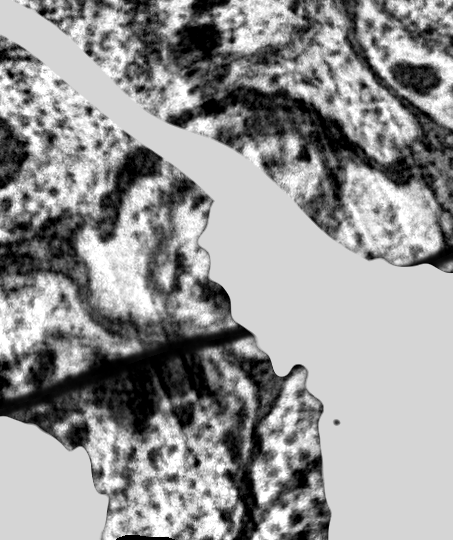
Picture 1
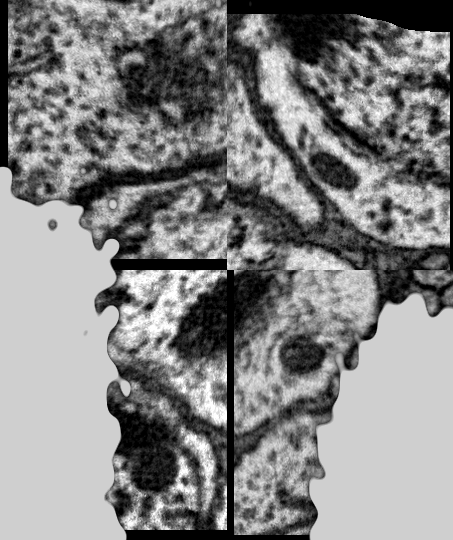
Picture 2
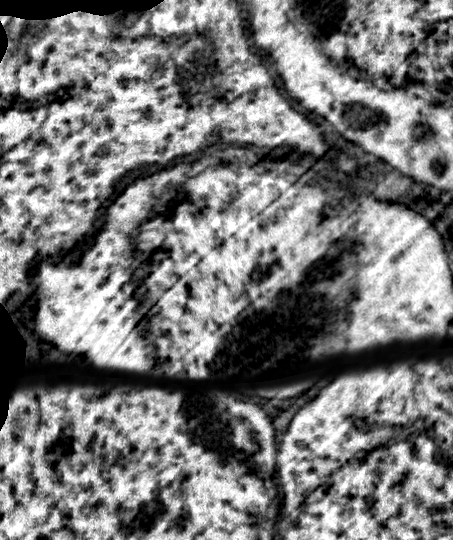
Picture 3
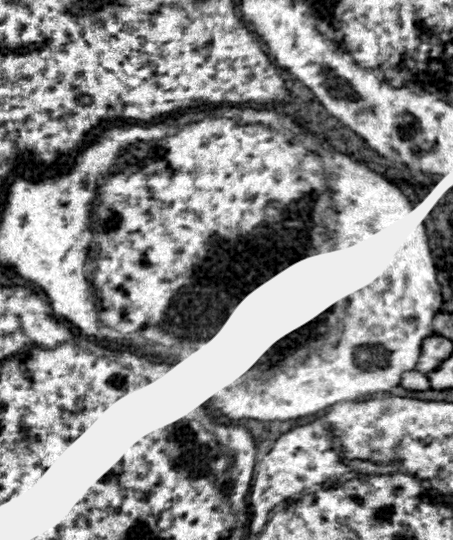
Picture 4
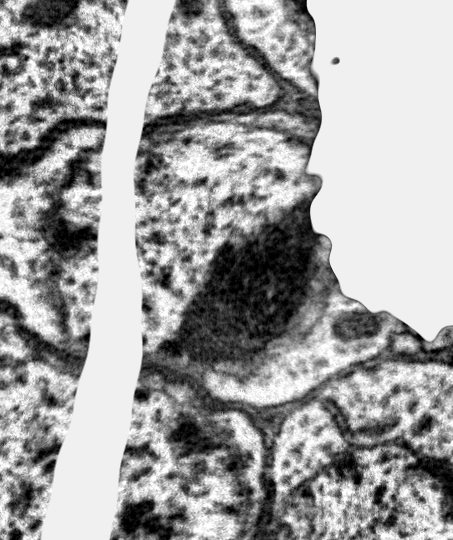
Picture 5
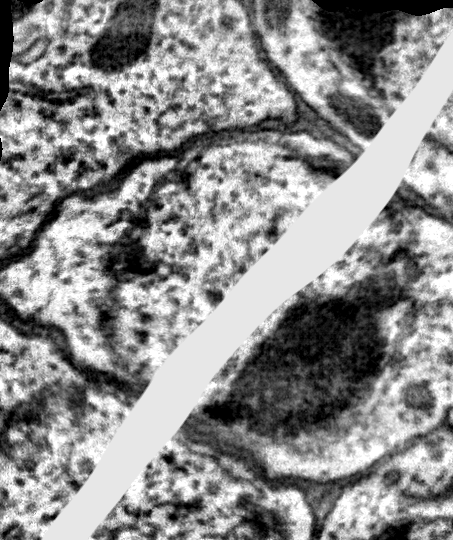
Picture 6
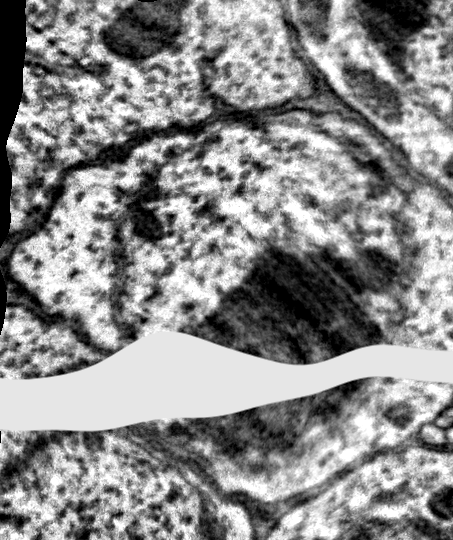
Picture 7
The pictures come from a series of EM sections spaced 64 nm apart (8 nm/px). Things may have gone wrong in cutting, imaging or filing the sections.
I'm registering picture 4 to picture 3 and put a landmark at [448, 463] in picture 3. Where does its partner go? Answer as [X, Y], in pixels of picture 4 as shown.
[431, 503]

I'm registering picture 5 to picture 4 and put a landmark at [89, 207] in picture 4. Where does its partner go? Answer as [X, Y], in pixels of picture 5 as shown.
[55, 221]

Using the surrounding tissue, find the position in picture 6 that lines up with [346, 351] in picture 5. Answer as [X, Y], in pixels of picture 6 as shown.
[408, 420]

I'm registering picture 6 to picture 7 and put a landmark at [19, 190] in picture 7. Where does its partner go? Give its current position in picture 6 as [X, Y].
[7, 216]

